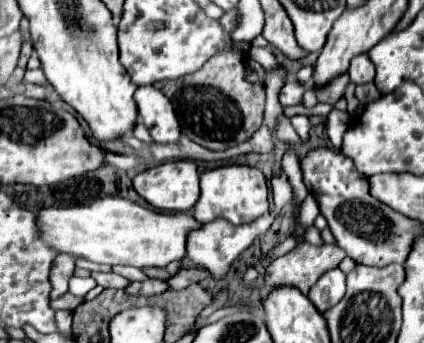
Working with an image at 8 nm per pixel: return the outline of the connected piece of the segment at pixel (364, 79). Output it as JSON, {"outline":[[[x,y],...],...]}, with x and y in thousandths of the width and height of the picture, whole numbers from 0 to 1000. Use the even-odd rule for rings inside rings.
{"outline":[[[851,155],[842,166],[828,172],[828,190],[818,201],[818,219],[833,242],[851,248],[851,242],[870,242],[884,230],[884,190],[875,184],[866,155]]]}

